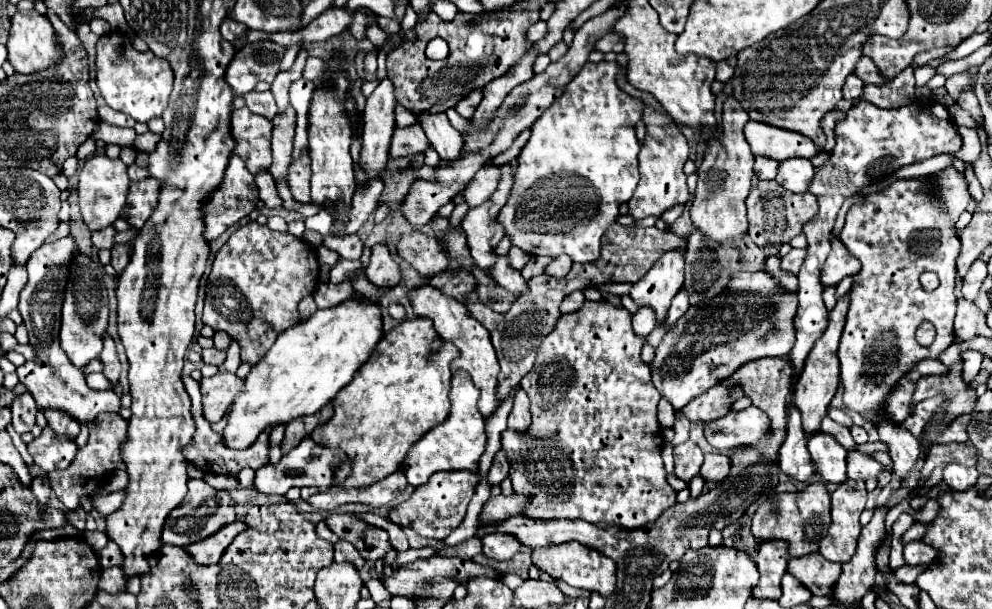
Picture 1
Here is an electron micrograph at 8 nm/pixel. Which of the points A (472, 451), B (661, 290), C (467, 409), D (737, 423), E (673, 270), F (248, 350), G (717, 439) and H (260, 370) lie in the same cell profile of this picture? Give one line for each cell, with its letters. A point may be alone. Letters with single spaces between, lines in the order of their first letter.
A C
B E
D G
F
H

